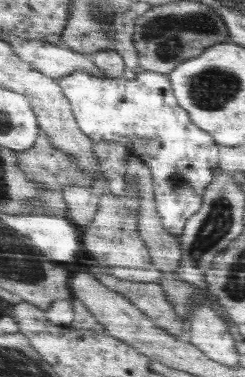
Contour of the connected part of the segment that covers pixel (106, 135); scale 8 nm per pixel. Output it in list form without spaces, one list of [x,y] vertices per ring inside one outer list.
[[[78,70],[55,80],[69,98],[82,133],[89,135],[93,141],[113,141],[129,145],[132,155],[139,157],[148,166],[155,206],[163,229],[176,237],[183,234],[186,220],[200,209],[205,189],[214,179],[215,167],[219,165],[220,146],[207,131],[196,127],[188,112],[178,105],[168,74],[144,70],[134,79],[127,80],[124,77],[99,78]]]

